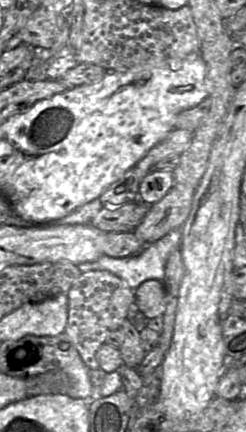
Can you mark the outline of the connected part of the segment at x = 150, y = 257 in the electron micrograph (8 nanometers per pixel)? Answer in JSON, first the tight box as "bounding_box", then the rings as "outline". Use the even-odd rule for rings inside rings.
{"bounding_box":[78,229,181,290],"outline":[[[174,229],[158,241],[148,244],[135,255],[126,258],[114,258],[106,255],[93,262],[78,265],[82,273],[87,271],[108,271],[122,279],[132,289],[136,290],[147,280],[163,281],[165,265],[170,254],[181,248],[181,229]]]}

